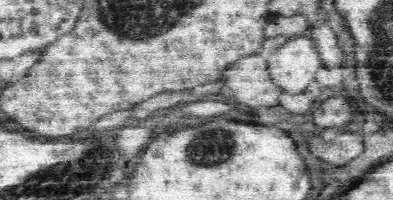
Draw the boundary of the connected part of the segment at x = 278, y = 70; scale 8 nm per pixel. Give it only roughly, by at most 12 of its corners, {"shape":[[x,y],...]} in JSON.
{"shape":[[295,36],[267,49],[284,92],[300,94],[326,67],[317,40]]}

